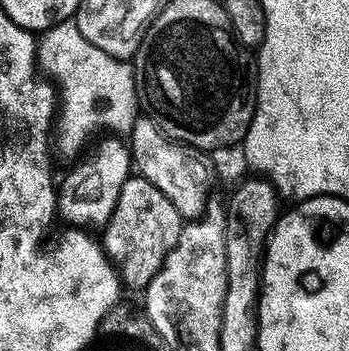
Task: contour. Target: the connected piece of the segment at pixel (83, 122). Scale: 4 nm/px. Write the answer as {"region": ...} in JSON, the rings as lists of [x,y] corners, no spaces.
{"region":[[[74,22],[47,28],[36,45],[36,58],[39,67],[59,88],[59,147],[61,144],[68,152],[78,151],[84,143],[89,143],[88,135],[95,130],[96,124],[109,124],[112,127],[109,129],[116,134],[131,133],[138,115],[138,101],[136,73],[129,61],[114,58],[106,54],[106,50],[98,50],[98,46],[89,42]]]}

